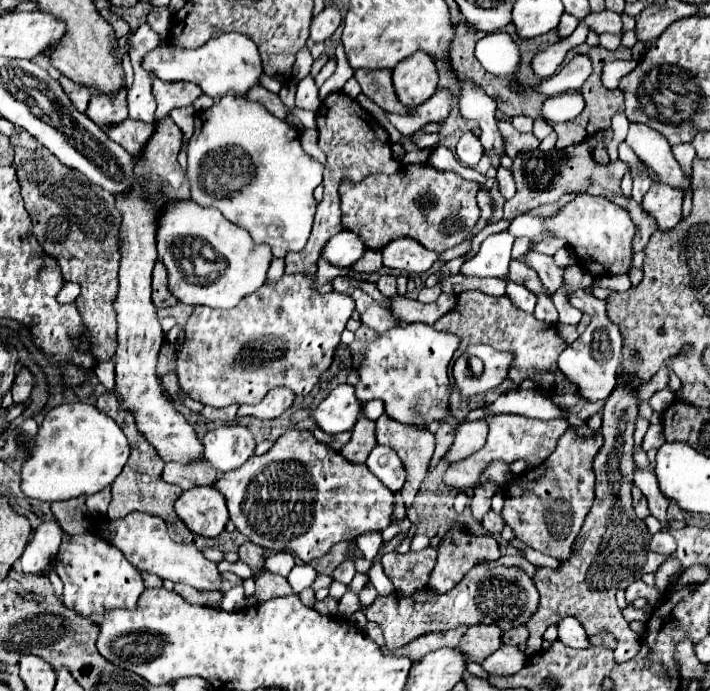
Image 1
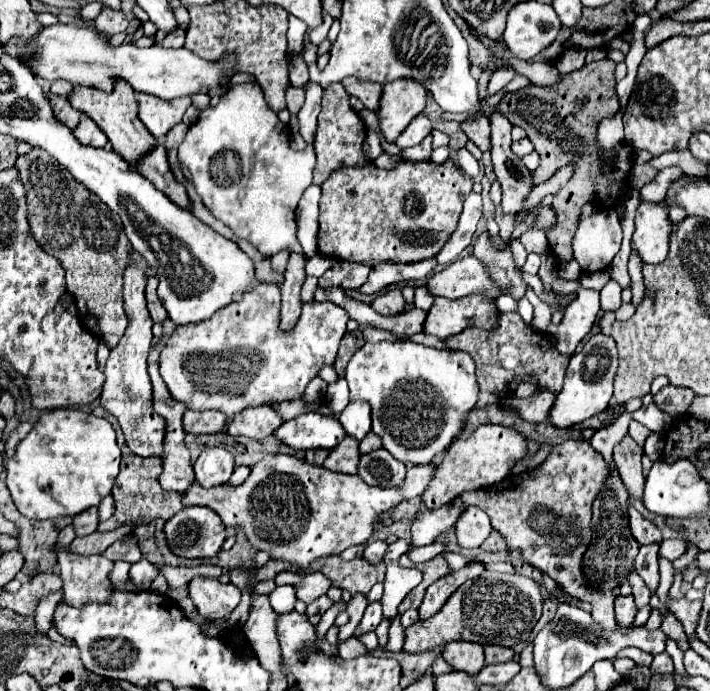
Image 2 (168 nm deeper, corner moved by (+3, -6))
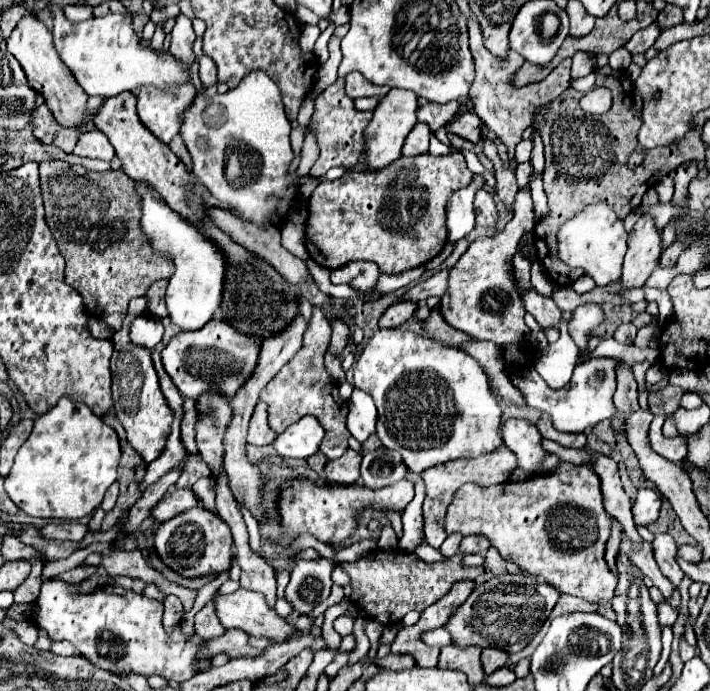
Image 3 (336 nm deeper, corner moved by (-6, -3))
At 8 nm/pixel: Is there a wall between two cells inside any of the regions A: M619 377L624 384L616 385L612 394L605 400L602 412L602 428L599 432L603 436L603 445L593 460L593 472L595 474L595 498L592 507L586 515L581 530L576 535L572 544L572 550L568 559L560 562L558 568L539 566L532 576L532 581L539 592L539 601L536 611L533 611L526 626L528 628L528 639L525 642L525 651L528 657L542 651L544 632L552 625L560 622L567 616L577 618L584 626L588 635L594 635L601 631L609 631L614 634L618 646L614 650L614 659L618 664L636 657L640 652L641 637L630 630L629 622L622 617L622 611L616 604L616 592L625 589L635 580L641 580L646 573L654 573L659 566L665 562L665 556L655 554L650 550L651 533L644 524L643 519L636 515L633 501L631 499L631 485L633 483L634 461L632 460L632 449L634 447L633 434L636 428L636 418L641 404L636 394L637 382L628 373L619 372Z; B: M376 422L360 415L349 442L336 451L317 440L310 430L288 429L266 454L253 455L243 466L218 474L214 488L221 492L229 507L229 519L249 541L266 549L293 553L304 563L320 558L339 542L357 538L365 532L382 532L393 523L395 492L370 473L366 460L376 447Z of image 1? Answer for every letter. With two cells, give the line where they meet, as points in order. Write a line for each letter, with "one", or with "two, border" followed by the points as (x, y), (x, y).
A: one
B: two, border (340, 451), (350, 461), (364, 463)

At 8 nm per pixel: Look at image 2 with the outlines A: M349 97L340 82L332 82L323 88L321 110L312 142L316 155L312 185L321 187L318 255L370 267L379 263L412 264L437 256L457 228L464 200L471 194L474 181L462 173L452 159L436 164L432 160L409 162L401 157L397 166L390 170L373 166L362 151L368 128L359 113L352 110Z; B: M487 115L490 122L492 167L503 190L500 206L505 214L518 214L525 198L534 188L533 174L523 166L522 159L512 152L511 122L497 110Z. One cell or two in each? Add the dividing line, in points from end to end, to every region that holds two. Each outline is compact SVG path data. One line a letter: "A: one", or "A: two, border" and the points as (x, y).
A: two, border (370, 163), (339, 167), (320, 185)
B: one

